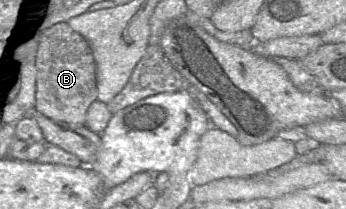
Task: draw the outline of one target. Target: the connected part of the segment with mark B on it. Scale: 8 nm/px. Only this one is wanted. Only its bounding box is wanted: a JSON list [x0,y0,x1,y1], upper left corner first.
[35,26,96,126]

